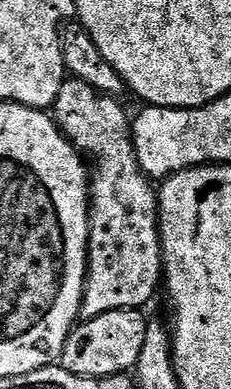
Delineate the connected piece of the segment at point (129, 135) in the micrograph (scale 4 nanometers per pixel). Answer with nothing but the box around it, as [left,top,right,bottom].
[53,78,163,321]

